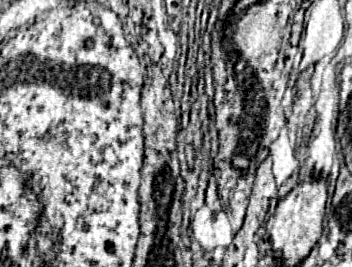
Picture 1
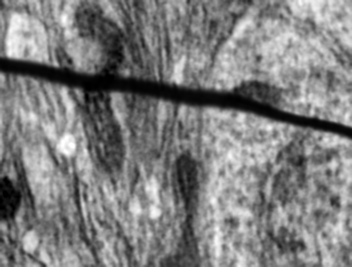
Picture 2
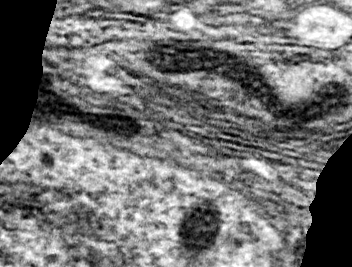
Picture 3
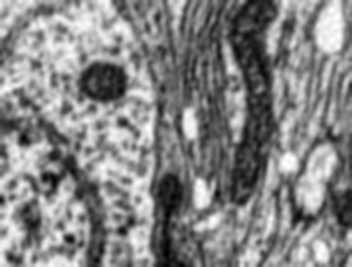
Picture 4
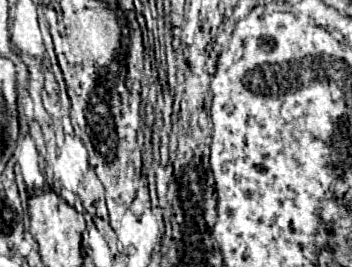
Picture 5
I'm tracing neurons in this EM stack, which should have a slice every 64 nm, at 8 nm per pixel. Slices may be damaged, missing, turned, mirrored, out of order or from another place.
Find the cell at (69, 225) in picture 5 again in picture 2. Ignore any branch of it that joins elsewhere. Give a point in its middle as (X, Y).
(51, 190)

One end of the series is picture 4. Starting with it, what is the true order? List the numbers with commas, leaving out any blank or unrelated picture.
4, 2, 3, 1, 5

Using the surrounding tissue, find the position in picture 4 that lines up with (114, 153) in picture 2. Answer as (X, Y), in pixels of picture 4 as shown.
(239, 171)

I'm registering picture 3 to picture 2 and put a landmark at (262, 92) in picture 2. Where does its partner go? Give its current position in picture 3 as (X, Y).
(204, 235)

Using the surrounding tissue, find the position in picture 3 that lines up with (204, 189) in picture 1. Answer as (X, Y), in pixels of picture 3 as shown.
(132, 89)

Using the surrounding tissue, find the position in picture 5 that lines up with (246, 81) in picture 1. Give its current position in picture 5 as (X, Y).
(105, 81)

